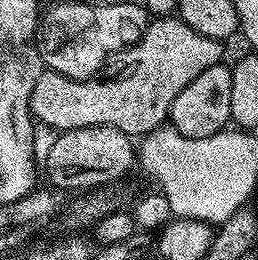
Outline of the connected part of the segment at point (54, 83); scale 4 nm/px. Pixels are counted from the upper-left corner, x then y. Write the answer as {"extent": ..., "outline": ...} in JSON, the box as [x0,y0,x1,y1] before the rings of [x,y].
{"extent":[30,17,225,137],"outline":[[[156,17],[149,22],[146,33],[133,47],[117,51],[99,72],[90,79],[71,79],[57,71],[45,69],[34,85],[34,93],[30,97],[32,117],[37,124],[51,127],[59,133],[70,129],[82,129],[90,125],[110,125],[122,133],[133,137],[149,135],[155,127],[165,126],[170,109],[174,105],[174,97],[215,63],[221,62],[225,44],[219,39],[202,37],[202,33],[194,33],[190,25],[186,25],[179,17]]]}

